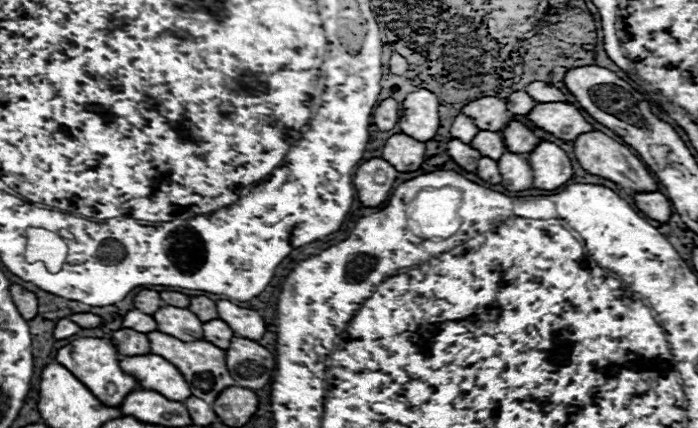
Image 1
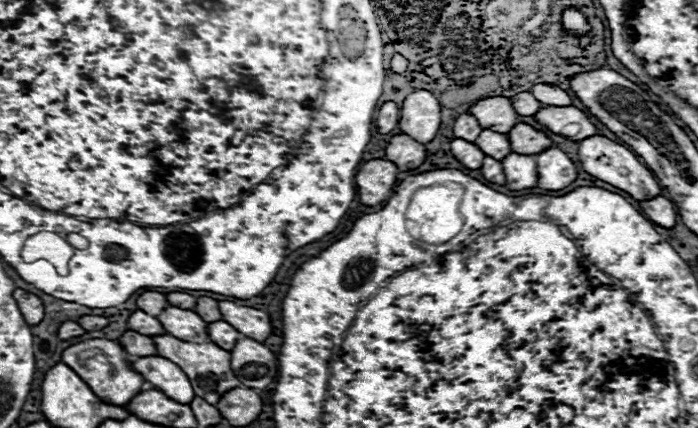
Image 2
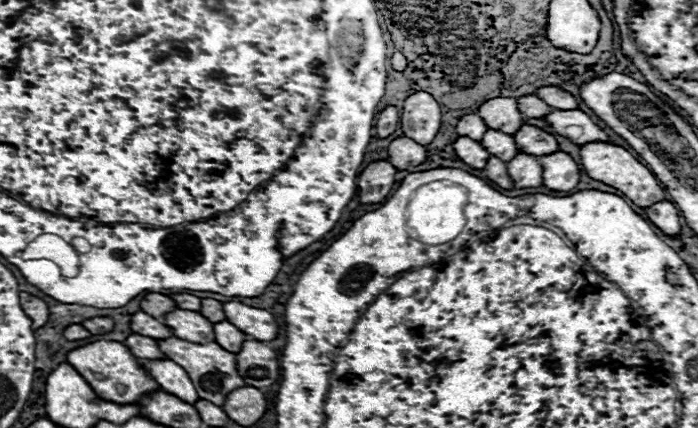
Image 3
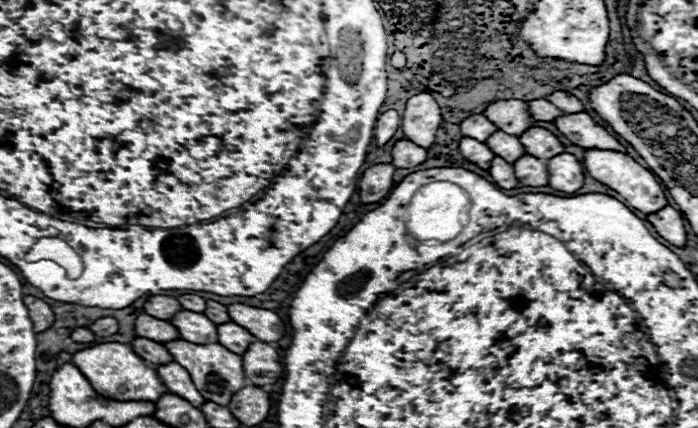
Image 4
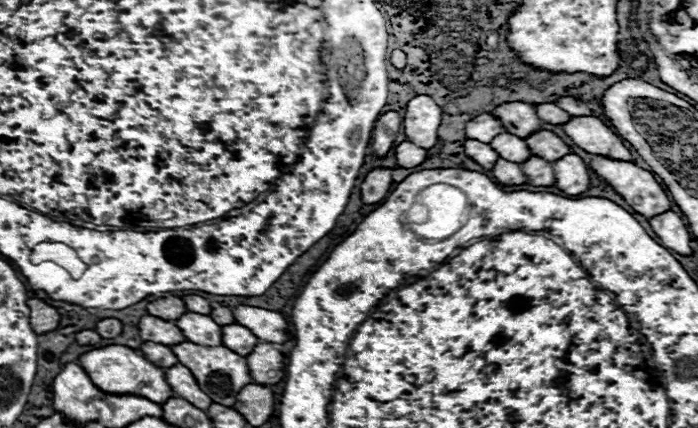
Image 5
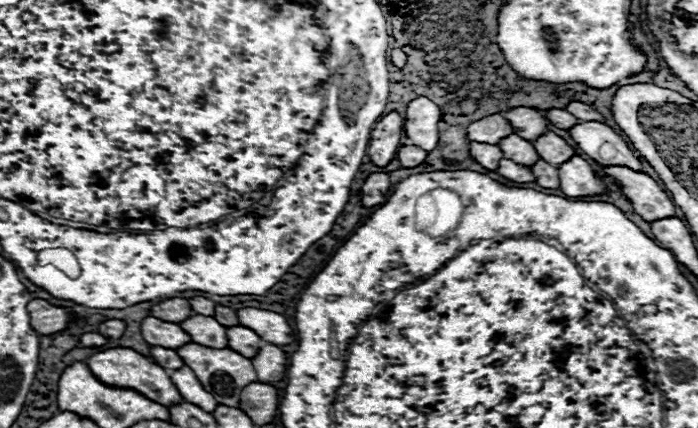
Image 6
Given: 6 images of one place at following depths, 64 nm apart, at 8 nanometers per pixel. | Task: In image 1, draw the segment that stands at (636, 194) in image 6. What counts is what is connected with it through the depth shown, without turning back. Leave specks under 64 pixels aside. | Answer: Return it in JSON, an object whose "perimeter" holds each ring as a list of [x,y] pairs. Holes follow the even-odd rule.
{"perimeter":[[[594,130],[594,132],[586,132],[586,134],[578,136],[578,140],[574,140],[574,154],[586,172],[606,178],[606,180],[618,184],[620,188],[626,188],[634,194],[658,190],[658,184],[656,184],[654,176],[650,174],[650,170],[644,166],[644,162],[640,158],[636,158],[624,144],[618,144],[616,140],[608,138],[602,132]]]}

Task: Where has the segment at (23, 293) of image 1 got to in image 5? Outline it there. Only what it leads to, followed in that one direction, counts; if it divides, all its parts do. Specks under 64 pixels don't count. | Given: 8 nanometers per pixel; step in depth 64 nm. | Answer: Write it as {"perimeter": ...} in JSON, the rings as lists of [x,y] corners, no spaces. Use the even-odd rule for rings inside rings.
{"perimeter":[[[30,298],[28,308],[30,308],[30,326],[34,328],[34,332],[46,334],[46,332],[52,332],[58,328],[60,312],[54,306],[50,306],[38,298]]]}

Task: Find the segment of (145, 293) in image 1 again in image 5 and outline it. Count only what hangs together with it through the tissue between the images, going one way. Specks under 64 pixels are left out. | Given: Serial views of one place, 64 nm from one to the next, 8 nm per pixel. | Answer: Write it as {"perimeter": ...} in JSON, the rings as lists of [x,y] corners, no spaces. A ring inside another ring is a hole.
{"perimeter":[[[158,298],[148,304],[148,314],[162,318],[162,320],[178,320],[182,314],[186,314],[186,304],[180,298]]]}

